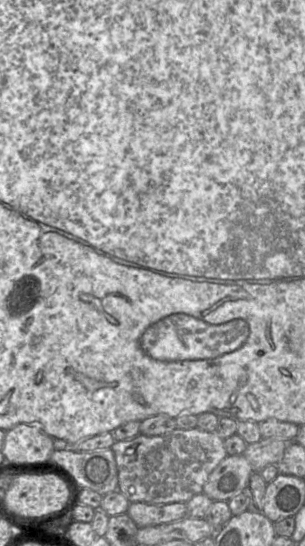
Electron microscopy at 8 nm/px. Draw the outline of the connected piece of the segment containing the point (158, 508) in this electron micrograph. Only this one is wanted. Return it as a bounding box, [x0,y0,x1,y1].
[127,503,187,528]

